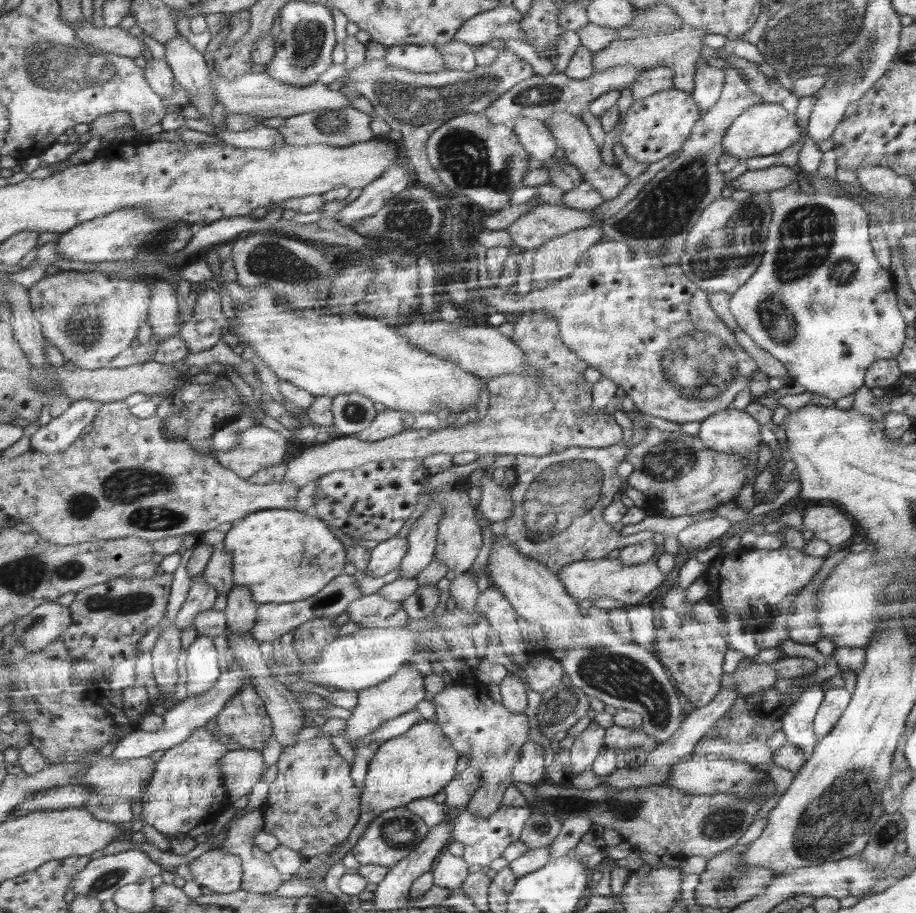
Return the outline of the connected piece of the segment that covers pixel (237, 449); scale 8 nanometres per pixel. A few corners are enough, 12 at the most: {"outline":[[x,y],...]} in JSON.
{"outline":[[257,424],[215,451],[243,479],[282,464],[286,440]]}

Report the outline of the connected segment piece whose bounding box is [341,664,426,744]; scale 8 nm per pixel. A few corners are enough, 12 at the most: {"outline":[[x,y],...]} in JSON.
{"outline":[[404,664],[357,691],[352,744],[422,702],[425,676]]}

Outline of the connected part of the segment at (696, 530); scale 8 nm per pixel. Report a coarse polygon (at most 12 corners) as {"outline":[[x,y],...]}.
{"outline":[[720,515],[702,519],[677,534],[681,550],[704,548],[728,532]]}

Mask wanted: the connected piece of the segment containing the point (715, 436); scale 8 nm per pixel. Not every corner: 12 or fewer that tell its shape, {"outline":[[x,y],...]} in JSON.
{"outline":[[738,409],[700,422],[706,447],[746,459],[758,453],[760,424]]}

